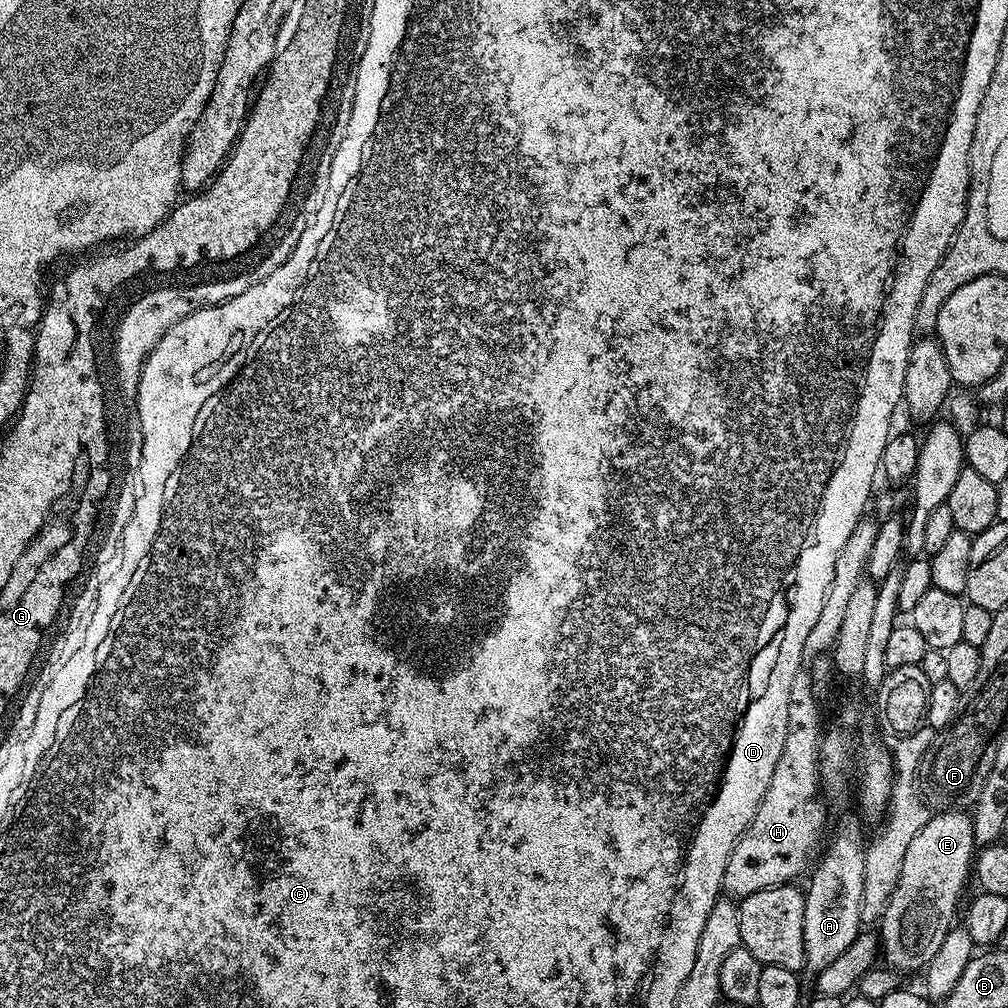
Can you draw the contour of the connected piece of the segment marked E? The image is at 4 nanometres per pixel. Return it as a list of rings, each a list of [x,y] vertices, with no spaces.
[[[940,810],[929,815],[926,826],[914,834],[910,847],[906,849],[906,858],[902,862],[902,874],[898,876],[898,886],[886,906],[884,915],[878,921],[878,948],[887,967],[901,973],[919,973],[928,967],[930,958],[938,954],[942,938],[954,927],[952,920],[956,916],[956,906],[964,887],[970,884],[970,873],[974,868],[974,853],[978,845],[974,838],[974,826],[971,815],[964,810]]]

